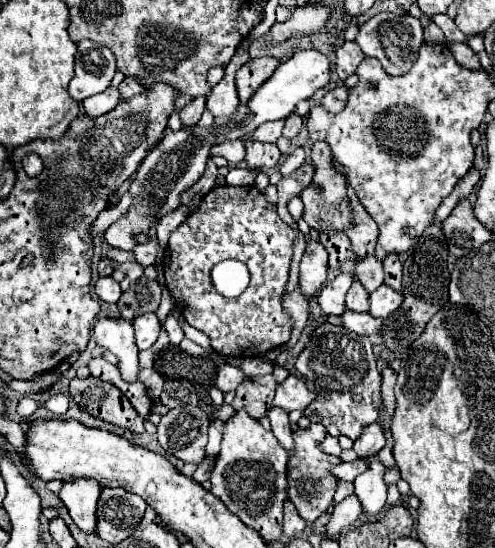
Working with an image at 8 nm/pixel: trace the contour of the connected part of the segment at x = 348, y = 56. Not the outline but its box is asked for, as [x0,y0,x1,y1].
[335,42,365,80]

